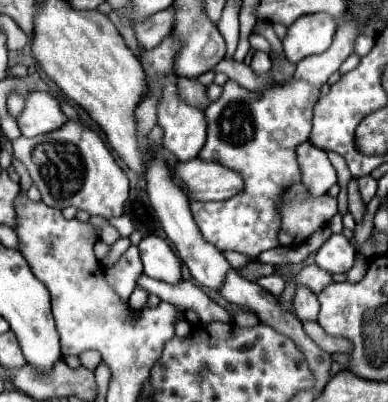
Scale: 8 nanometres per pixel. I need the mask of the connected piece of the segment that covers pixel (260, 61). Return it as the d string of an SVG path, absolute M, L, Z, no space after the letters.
M255 51L253 59L251 59L251 69L255 69L255 73L267 73L271 69L269 55L263 51Z

